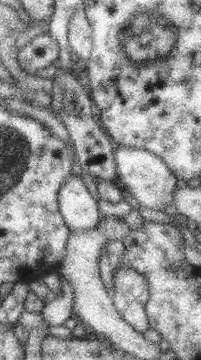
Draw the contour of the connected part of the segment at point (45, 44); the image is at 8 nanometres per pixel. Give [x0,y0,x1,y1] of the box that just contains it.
[17,32,60,75]

